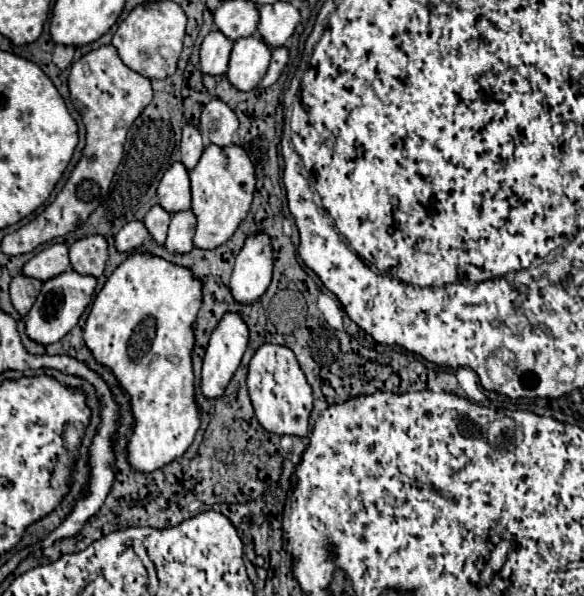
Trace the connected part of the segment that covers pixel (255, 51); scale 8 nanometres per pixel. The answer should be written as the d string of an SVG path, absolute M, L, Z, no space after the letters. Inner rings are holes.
M249 35L235 41L227 77L237 89L255 89L267 73L271 61L271 47L259 37Z

